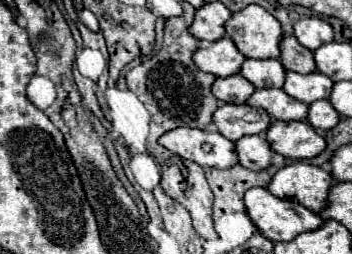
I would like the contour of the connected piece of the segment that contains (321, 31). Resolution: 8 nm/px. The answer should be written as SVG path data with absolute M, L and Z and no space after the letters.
M319 17L299 19L299 21L295 23L295 37L297 37L297 41L299 41L303 47L315 51L315 49L321 47L323 43L333 41L333 27L331 27L327 21L319 19Z

